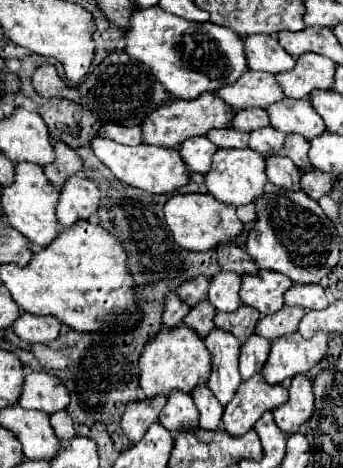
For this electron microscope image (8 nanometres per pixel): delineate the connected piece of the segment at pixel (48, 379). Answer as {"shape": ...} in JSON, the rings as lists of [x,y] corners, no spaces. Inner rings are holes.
{"shape":[[[33,370],[23,380],[23,390],[17,404],[21,408],[33,408],[33,410],[43,410],[47,414],[53,414],[57,410],[67,408],[69,392],[55,374]]]}

